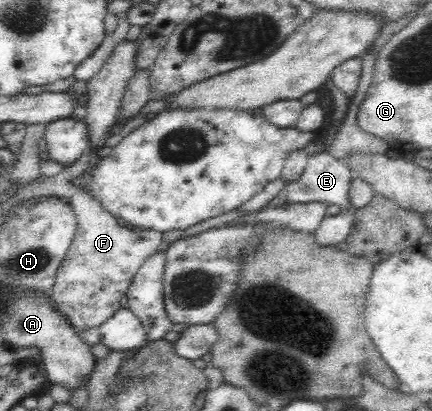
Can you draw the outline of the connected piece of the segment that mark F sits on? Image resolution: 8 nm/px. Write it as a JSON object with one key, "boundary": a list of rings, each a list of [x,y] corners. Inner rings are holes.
{"boundary":[[[83,189],[72,190],[69,198],[75,213],[77,230],[58,269],[50,298],[54,300],[56,308],[66,314],[74,330],[79,333],[84,328],[100,325],[120,307],[120,299],[126,295],[138,270],[166,241],[164,232],[161,231],[132,231],[116,217],[104,211]]]}

